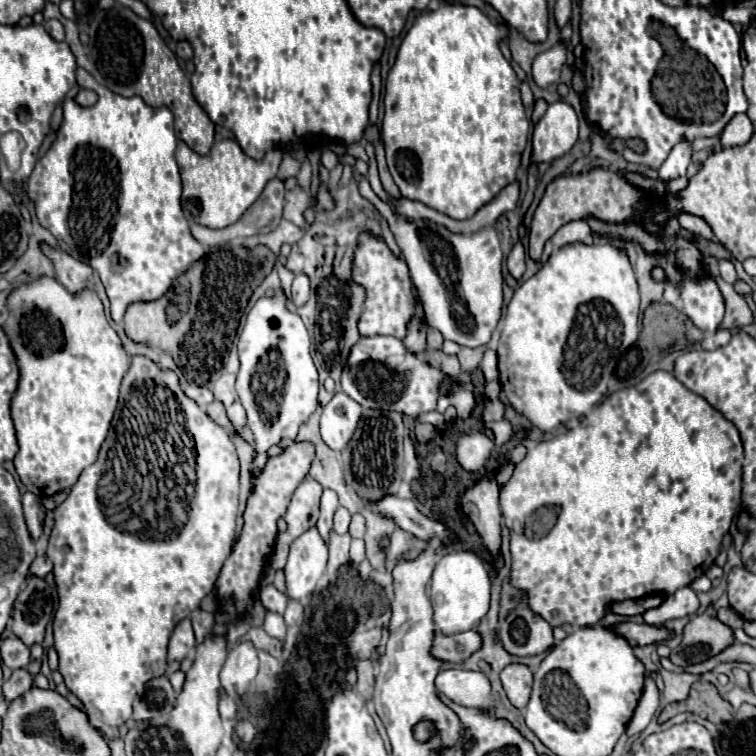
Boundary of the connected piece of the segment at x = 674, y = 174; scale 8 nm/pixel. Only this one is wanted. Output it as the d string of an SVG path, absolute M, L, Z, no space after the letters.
M680 141L668 155L668 159L662 163L660 171L658 171L658 179L668 183L672 179L684 177L686 175L686 167L690 163L692 151L690 151L690 143L688 141Z

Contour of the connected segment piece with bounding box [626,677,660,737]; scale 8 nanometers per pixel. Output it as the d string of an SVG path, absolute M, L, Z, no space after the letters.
M648 677L646 683L644 683L644 691L642 691L642 697L638 701L638 707L636 707L636 711L634 711L634 715L632 715L630 723L628 723L626 735L628 737L638 735L650 723L650 719L654 717L658 705L660 705L658 685L656 685L656 681L652 677Z

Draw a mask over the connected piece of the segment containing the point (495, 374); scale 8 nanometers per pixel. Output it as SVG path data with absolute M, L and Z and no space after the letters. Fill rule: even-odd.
M491 349L485 351L480 363L480 370L487 382L499 379L498 358L495 351ZM486 373L488 373L488 375L486 375Z

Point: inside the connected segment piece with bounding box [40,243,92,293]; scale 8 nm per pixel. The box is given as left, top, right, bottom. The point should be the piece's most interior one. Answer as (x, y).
(75, 276)

